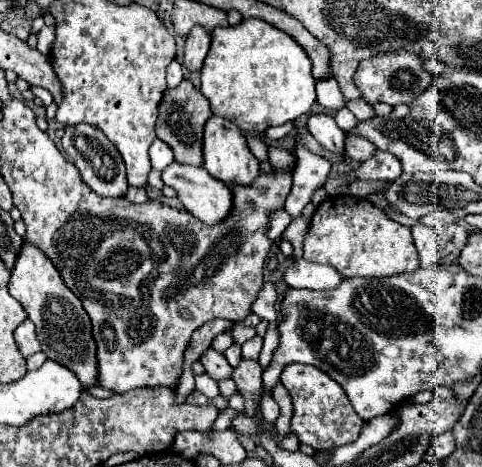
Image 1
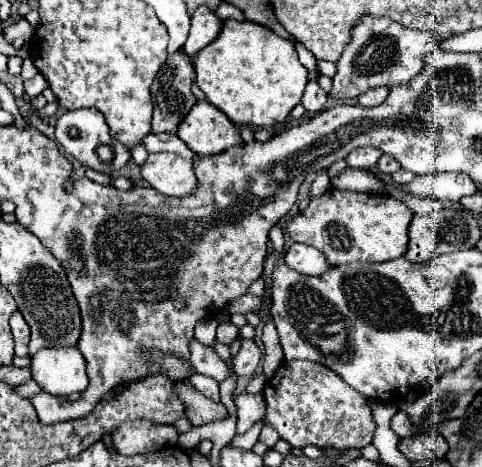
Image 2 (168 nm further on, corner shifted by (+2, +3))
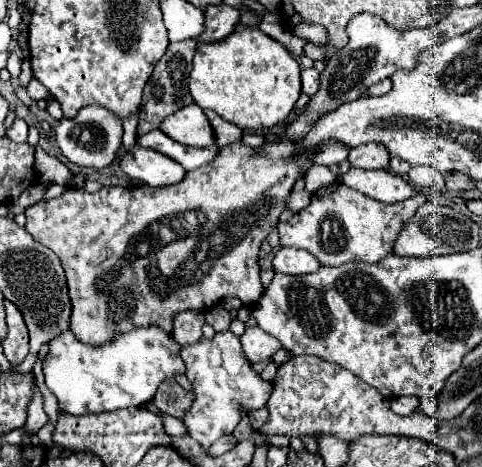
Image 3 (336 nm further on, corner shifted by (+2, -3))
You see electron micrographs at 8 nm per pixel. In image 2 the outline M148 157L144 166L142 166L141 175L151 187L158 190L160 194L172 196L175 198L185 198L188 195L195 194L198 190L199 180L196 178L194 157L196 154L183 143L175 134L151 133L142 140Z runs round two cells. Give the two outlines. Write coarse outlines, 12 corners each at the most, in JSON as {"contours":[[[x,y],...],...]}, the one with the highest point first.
{"contours":[[[151,133],[142,143],[148,154],[172,152],[196,154],[175,134]],[[148,154],[140,171],[166,196],[198,190],[194,159]]]}

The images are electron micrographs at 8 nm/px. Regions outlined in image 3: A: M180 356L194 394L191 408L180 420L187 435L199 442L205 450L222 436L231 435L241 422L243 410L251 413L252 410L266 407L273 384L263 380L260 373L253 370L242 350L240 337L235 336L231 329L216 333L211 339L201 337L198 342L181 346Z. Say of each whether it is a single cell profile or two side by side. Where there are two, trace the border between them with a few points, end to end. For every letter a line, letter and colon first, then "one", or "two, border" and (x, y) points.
A: one

